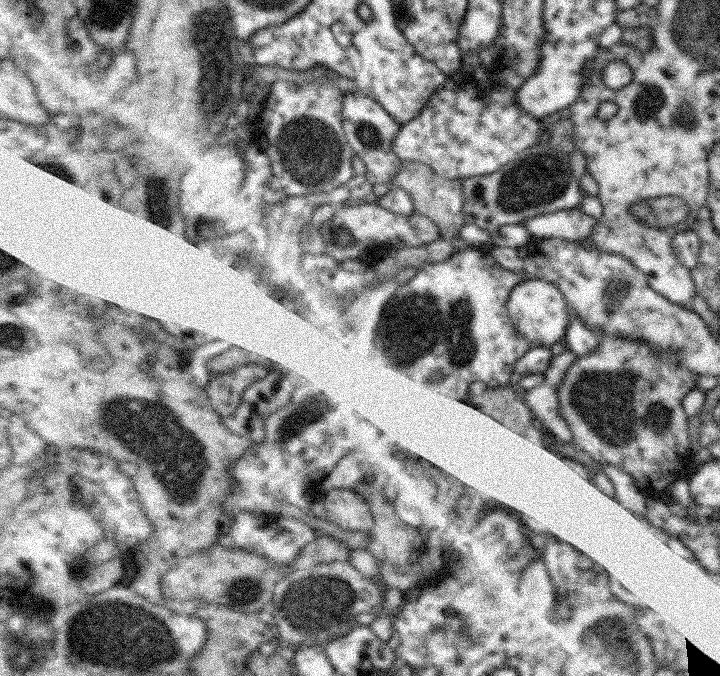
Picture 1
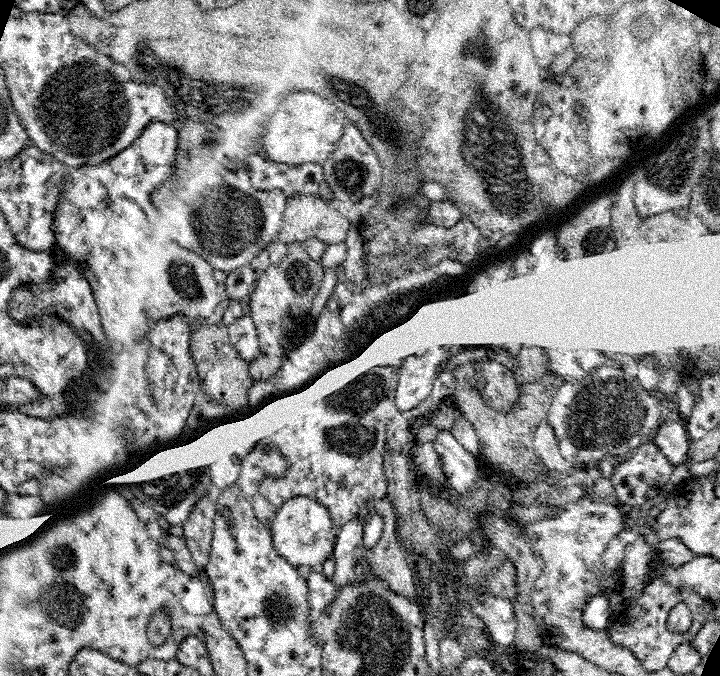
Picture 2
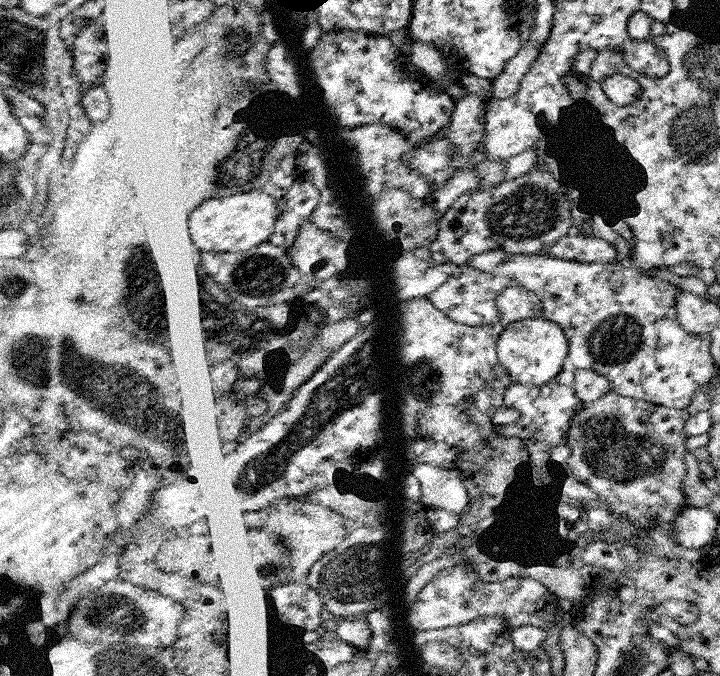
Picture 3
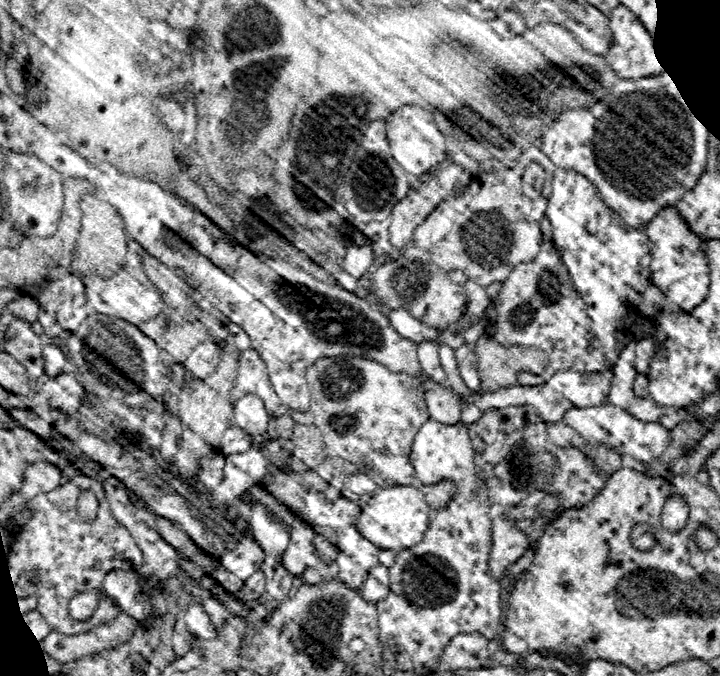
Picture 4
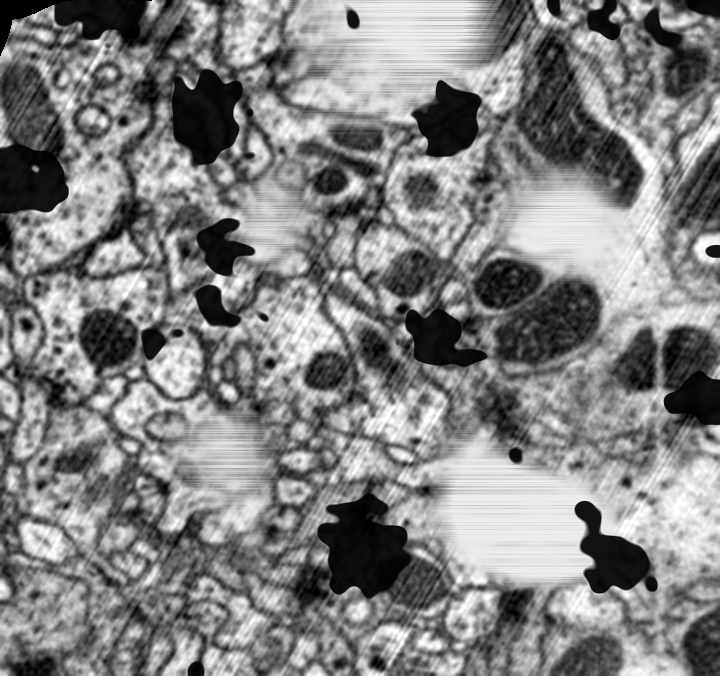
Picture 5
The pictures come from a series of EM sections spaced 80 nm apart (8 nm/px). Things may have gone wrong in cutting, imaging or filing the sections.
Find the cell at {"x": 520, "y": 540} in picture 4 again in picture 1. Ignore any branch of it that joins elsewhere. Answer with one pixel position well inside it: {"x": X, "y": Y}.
{"x": 572, "y": 225}

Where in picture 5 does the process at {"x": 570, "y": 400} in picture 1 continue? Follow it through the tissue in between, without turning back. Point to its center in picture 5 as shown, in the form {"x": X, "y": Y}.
{"x": 78, "y": 449}

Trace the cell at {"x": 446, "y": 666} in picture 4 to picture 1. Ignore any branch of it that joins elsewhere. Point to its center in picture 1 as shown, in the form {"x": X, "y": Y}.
{"x": 705, "y": 80}

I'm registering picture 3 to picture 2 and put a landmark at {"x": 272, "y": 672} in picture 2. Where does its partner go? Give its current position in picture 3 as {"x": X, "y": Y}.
{"x": 679, "y": 351}

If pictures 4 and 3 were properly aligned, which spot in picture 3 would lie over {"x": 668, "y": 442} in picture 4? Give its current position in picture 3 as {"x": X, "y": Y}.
{"x": 545, "y": 71}

